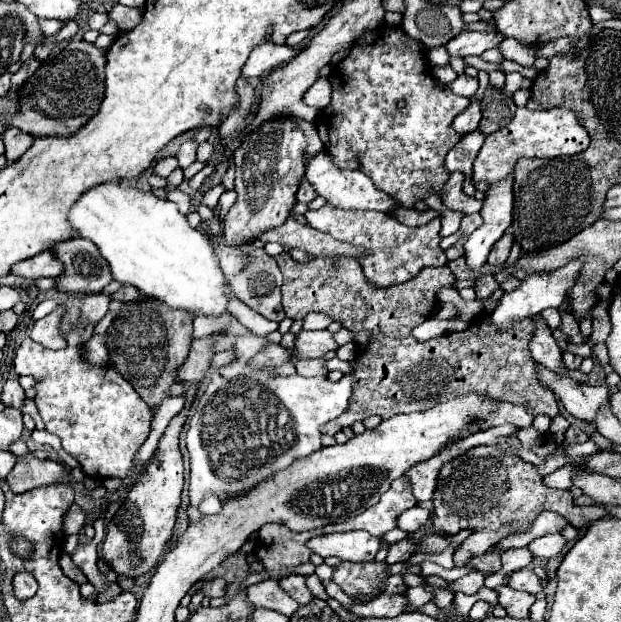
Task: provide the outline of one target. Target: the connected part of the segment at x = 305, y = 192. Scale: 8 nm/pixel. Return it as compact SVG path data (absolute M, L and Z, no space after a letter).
M303 179L301 185L299 185L299 191L297 191L297 201L301 201L301 203L311 203L315 197L317 197L317 193L315 193L313 185L311 185L307 179Z

